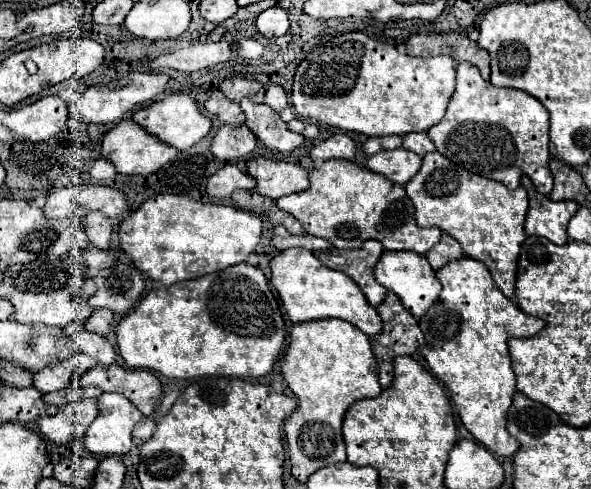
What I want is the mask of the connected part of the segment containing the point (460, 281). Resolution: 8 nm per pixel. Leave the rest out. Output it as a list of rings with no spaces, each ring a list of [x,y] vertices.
[[[464,257],[436,271],[442,291],[438,301],[418,319],[428,349],[420,349],[432,373],[444,383],[454,401],[462,425],[488,451],[512,457],[520,445],[506,431],[506,411],[516,391],[512,361],[508,355],[510,337],[532,337],[544,329],[538,317],[526,315],[516,303],[502,295],[484,263]]]

